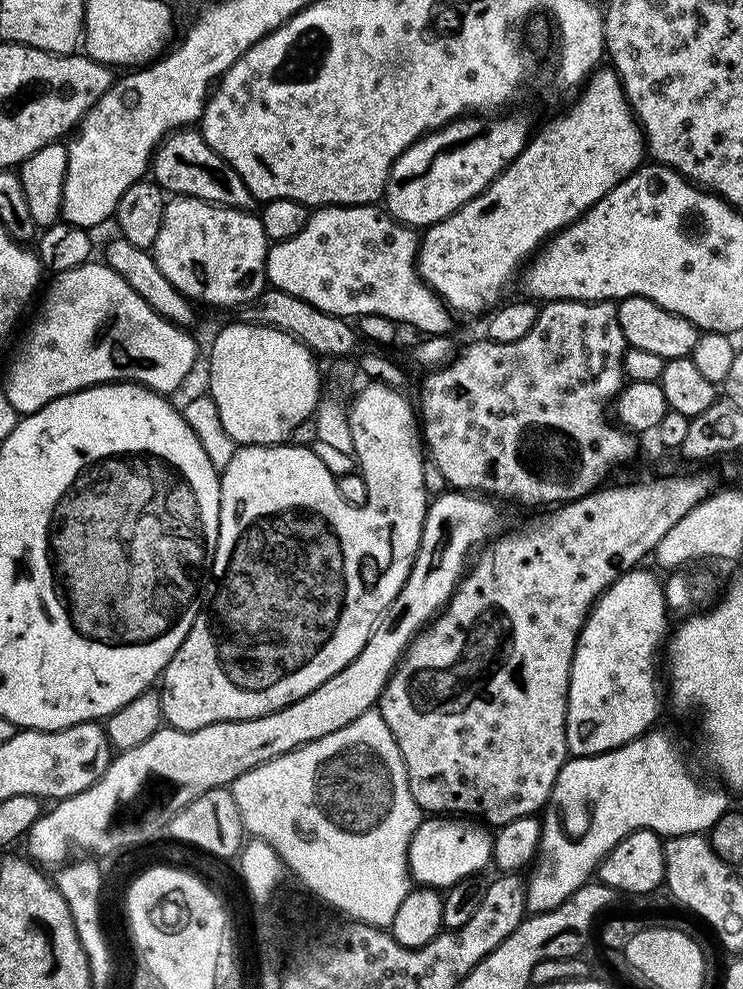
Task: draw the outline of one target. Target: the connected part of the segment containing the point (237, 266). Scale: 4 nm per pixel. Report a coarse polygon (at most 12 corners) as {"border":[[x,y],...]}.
{"border":[[165,203],[150,251],[189,300],[240,308],[268,284],[259,215]]}

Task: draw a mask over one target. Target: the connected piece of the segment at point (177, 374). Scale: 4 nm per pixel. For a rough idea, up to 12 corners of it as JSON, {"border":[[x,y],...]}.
{"border":[[103,262],[55,273],[2,384],[21,414],[196,364]]}

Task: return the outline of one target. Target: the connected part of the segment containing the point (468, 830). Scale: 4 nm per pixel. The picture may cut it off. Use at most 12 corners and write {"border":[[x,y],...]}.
{"border":[[472,818],[421,819],[411,879],[447,890],[492,864],[493,833]]}

